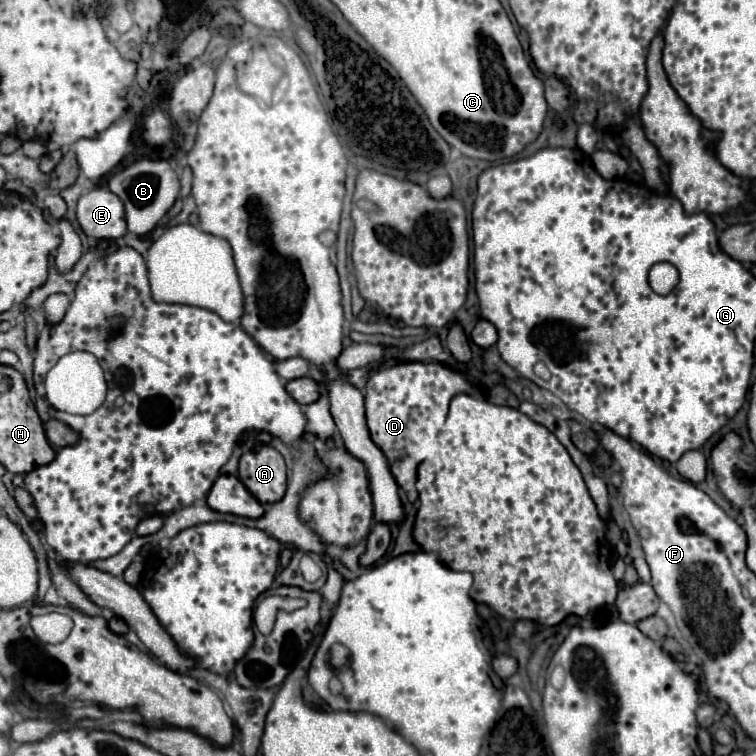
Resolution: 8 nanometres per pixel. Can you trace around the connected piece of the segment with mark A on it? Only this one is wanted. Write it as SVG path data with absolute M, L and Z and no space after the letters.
M264 444L240 458L240 480L262 502L278 502L286 492L286 464L282 454Z

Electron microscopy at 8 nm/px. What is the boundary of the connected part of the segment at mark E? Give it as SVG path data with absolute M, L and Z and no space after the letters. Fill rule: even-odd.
M96 186L78 200L78 222L88 236L116 240L128 234L122 200L106 186Z

